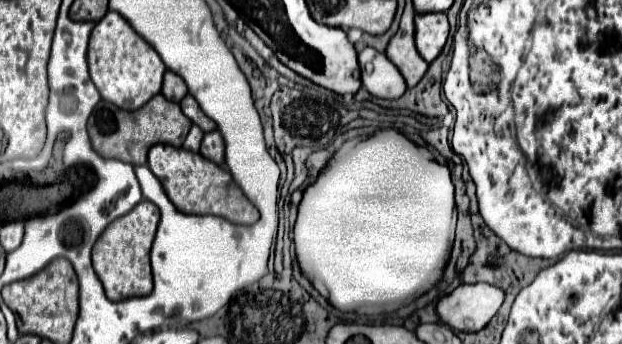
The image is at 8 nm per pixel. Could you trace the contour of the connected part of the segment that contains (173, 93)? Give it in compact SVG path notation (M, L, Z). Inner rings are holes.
M166 71L164 73L164 83L162 83L162 95L168 97L168 101L176 101L180 103L180 99L188 93L186 83L174 73L174 71Z

